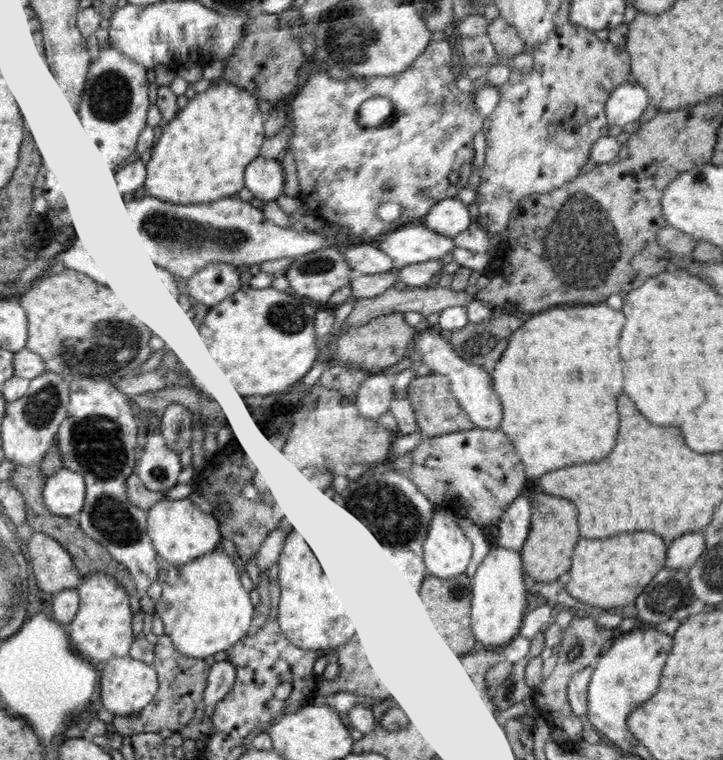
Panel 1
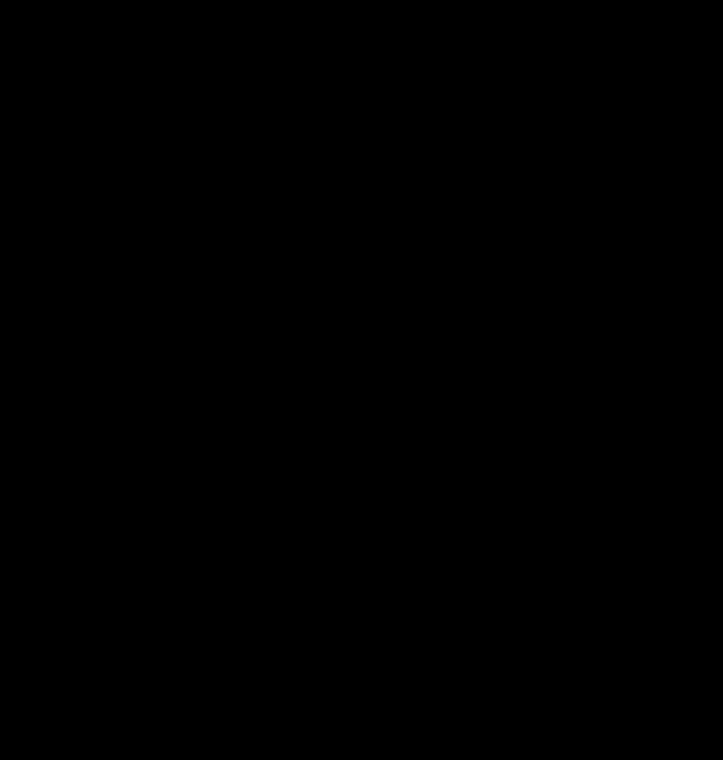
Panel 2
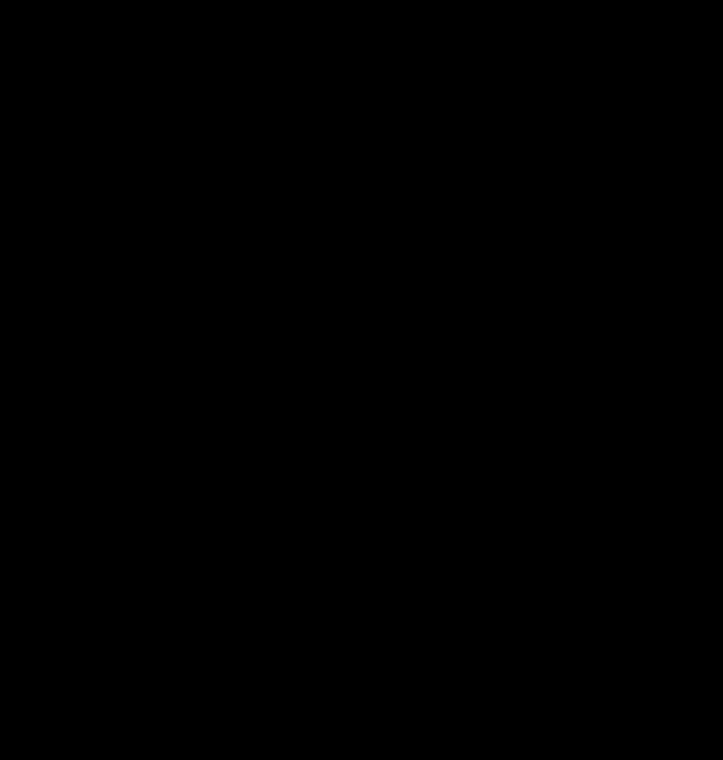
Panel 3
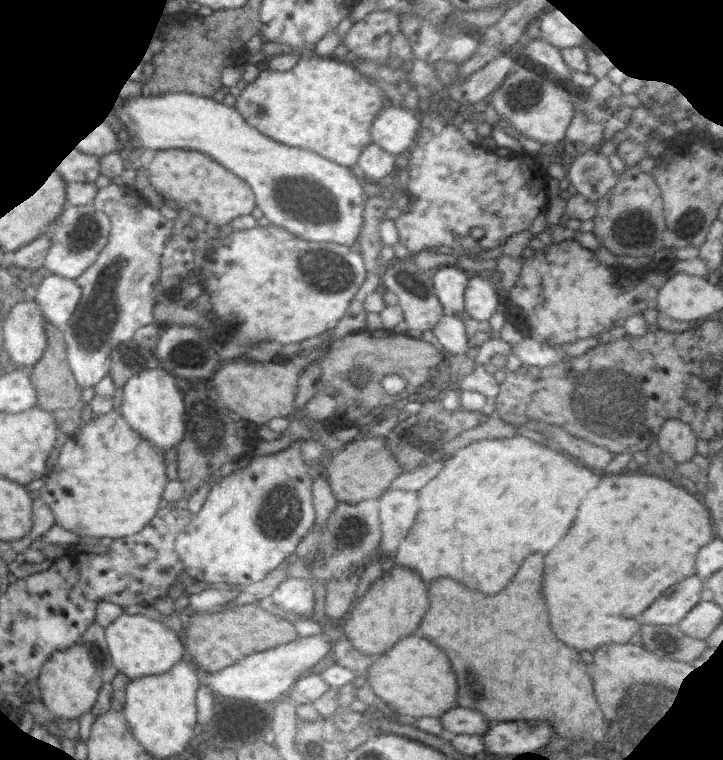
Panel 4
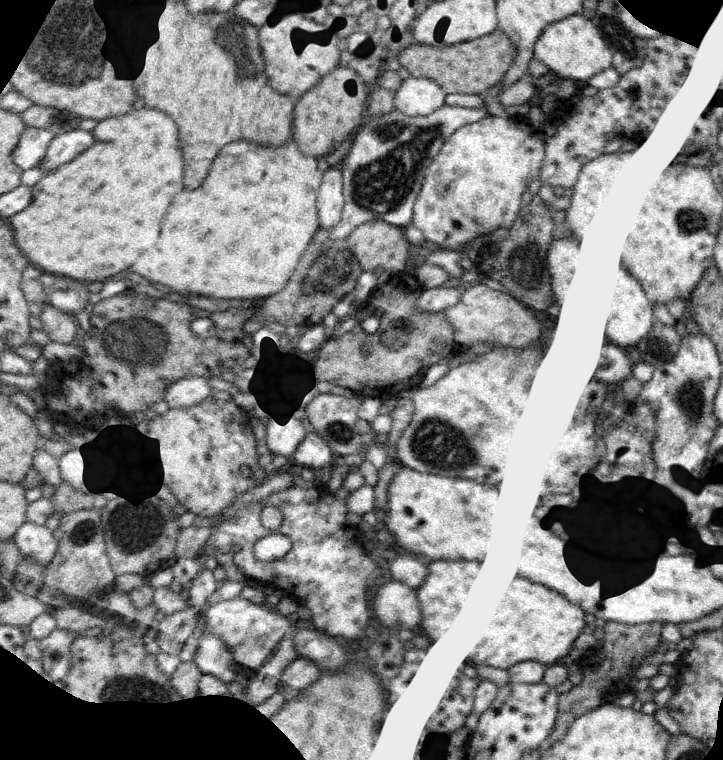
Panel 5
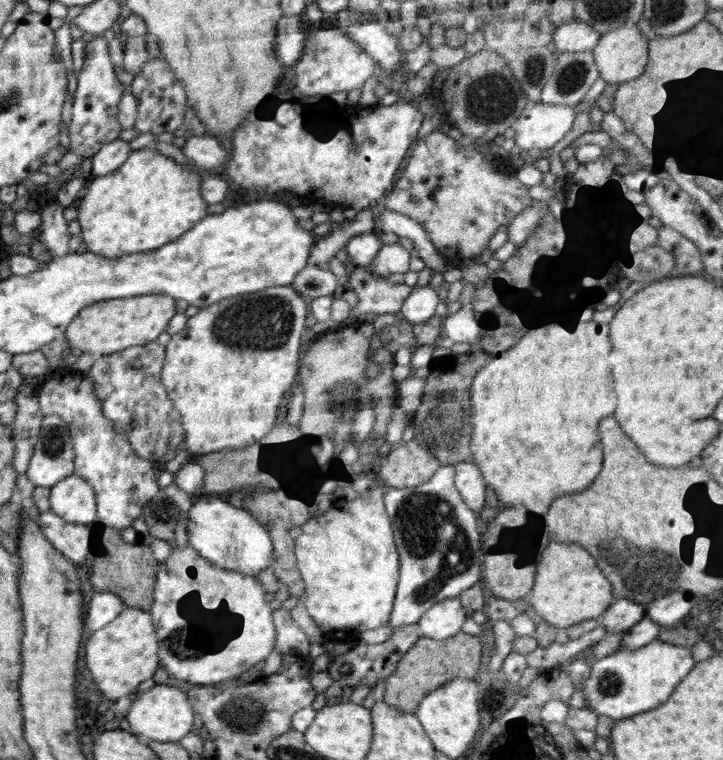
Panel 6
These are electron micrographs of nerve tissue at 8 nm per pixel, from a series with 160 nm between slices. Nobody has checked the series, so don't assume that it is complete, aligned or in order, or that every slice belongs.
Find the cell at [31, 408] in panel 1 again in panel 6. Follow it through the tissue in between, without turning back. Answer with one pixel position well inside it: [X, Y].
[53, 461]

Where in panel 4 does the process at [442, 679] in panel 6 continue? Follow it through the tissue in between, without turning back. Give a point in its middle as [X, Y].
[219, 640]

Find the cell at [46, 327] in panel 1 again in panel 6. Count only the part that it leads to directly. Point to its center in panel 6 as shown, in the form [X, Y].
[112, 325]

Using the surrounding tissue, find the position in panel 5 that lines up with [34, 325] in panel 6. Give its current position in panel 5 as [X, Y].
[682, 571]

